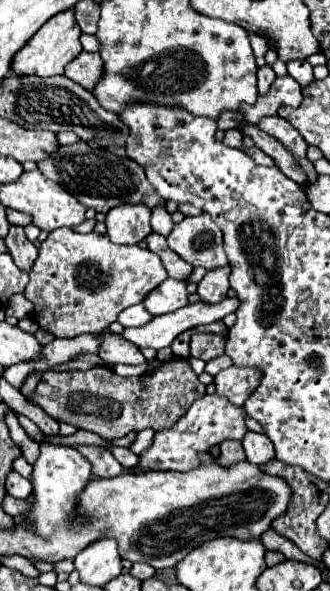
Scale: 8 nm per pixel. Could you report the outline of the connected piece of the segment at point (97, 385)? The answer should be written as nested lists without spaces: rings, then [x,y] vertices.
[[[168,360],[156,374],[122,378],[108,366],[94,366],[90,370],[48,370],[42,374],[32,402],[42,406],[56,420],[74,424],[76,428],[92,430],[106,440],[122,438],[128,432],[140,432],[144,428],[162,430],[172,426],[194,400],[206,394],[206,386],[198,382],[198,376],[190,368],[188,360]]]

